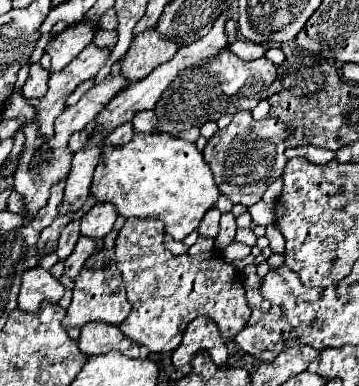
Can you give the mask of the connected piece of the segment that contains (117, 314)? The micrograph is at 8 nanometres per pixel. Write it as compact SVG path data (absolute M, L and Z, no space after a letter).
M114 249L96 251L82 267L78 277L74 279L74 299L68 307L64 327L82 327L90 321L106 321L112 325L120 325L132 311L132 305L126 299L126 291L122 285L122 275L114 261Z

